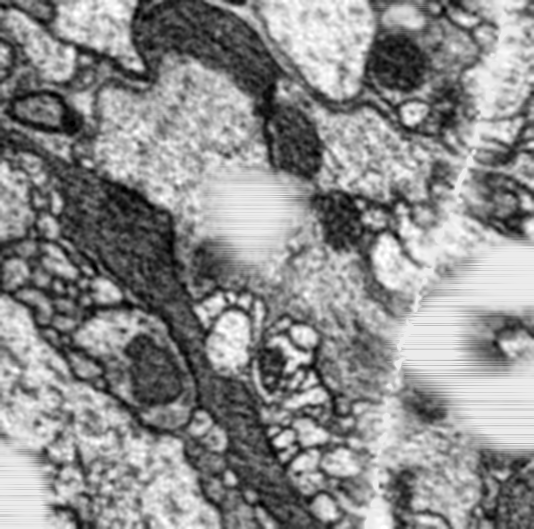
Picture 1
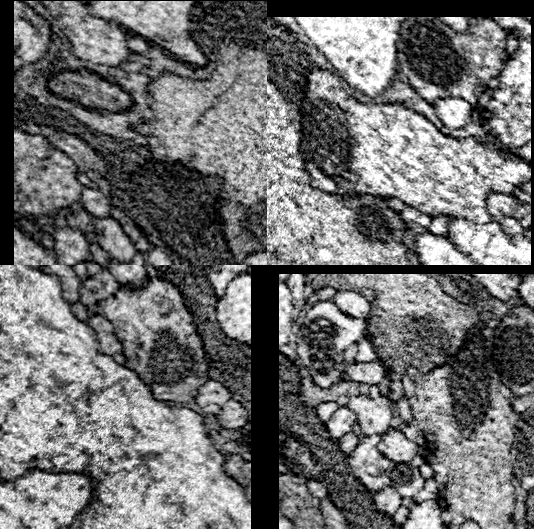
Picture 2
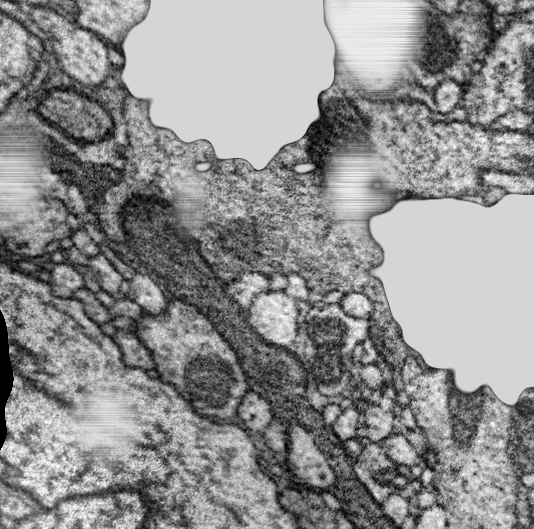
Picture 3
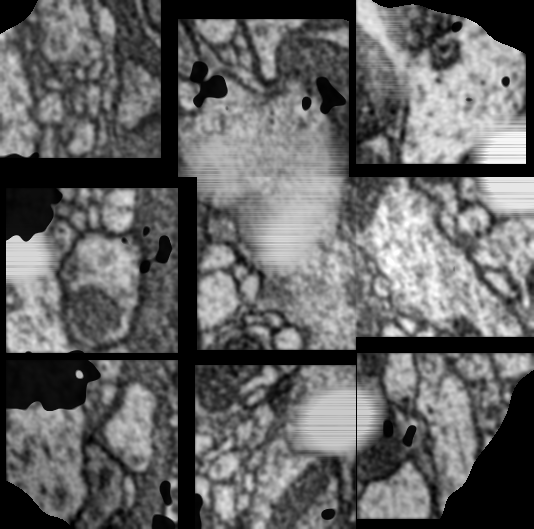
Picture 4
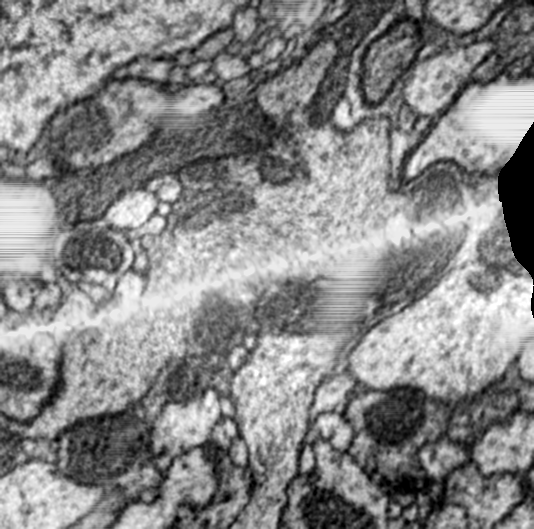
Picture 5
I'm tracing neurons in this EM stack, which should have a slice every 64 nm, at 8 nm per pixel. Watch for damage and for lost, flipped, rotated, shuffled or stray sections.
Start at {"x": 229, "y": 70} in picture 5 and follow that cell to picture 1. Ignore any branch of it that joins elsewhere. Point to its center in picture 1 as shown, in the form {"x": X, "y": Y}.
{"x": 52, "y": 258}

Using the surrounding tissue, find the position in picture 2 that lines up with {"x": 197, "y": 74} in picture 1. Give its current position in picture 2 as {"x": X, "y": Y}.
{"x": 251, "y": 58}

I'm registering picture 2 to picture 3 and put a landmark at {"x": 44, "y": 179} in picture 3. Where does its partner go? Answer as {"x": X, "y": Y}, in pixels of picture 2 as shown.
{"x": 52, "y": 142}

